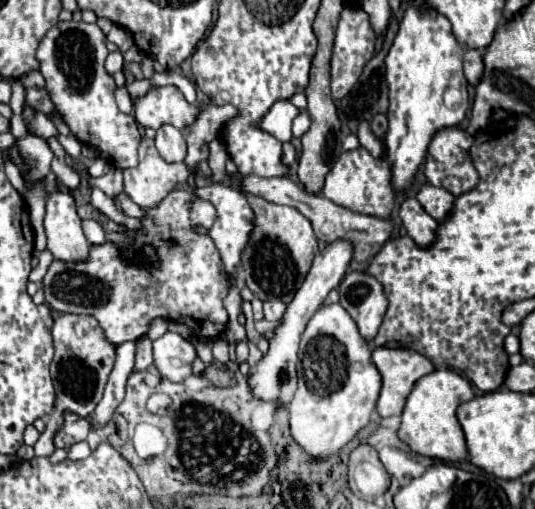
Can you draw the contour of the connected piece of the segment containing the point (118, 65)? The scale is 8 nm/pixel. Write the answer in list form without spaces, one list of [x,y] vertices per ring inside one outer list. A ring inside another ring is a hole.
[[[112,52],[112,54],[106,58],[106,62],[104,62],[104,70],[106,70],[110,76],[112,76],[114,72],[122,70],[122,66],[124,66],[124,58],[122,58],[120,52]]]

